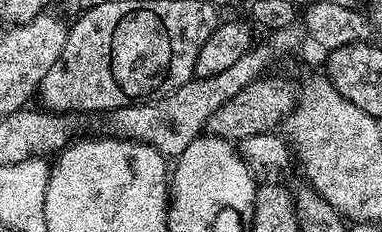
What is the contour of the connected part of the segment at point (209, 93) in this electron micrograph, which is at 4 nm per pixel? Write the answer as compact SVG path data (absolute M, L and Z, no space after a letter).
M254 45L246 54L239 56L239 60L231 64L231 68L219 72L219 76L210 78L194 76L190 82L183 84L183 88L164 94L162 98L154 102L144 102L138 106L124 106L118 110L106 110L103 114L105 126L109 129L106 131L115 138L127 138L131 142L147 144L166 156L181 154L183 148L191 144L191 140L201 137L214 112L223 108L223 104L231 100L231 96L243 92L252 82L256 82L268 71L265 69L269 66L269 57L272 54L271 47Z

